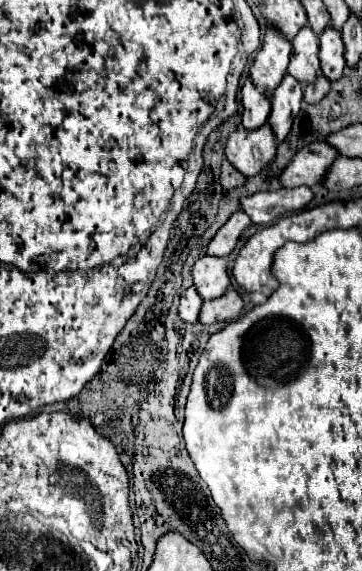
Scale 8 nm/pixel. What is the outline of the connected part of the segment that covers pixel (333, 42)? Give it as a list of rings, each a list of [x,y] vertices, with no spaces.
[[[331,26],[321,34],[319,38],[319,60],[321,60],[321,72],[327,76],[329,82],[339,80],[345,70],[345,58],[343,58],[343,40],[341,32],[333,30]]]

